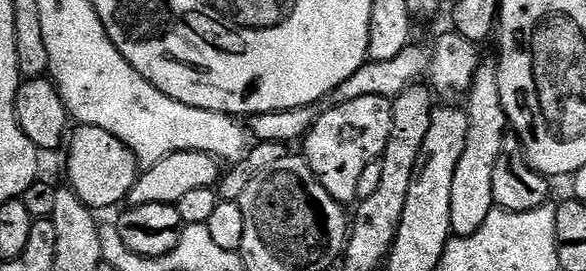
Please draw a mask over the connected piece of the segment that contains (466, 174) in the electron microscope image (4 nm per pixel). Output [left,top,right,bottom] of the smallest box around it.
[451,56,510,237]

